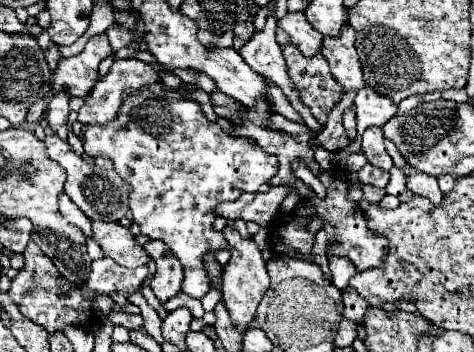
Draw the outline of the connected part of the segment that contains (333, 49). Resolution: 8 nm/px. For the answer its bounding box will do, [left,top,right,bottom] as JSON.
[320,26,366,90]

